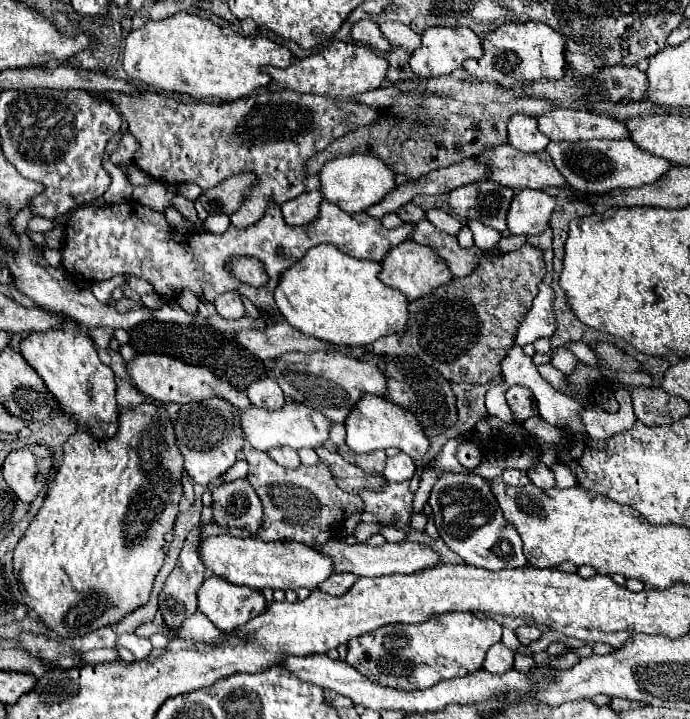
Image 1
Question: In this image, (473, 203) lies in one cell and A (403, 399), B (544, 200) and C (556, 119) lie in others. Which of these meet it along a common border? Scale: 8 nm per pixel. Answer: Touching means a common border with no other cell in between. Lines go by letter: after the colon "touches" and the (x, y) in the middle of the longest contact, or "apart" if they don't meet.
A: apart
B: touches (507, 210)
C: apart

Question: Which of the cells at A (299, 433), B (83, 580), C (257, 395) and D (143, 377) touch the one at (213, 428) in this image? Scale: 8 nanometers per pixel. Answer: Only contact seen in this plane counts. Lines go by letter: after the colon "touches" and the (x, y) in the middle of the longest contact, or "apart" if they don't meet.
A: touches (240, 428)
B: touches (177, 446)
C: apart
D: touches (211, 398)

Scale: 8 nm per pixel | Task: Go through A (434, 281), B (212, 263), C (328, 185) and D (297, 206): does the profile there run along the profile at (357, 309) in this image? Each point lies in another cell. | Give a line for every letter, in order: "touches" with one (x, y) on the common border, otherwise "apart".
A: touches (389, 286)
B: touches (302, 258)
C: apart
D: apart

